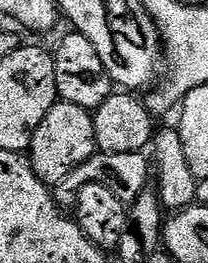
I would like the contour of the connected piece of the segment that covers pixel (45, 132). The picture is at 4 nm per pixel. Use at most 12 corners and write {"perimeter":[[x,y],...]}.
{"perimeter":[[58,100],[27,156],[56,187],[98,147],[92,112]]}

